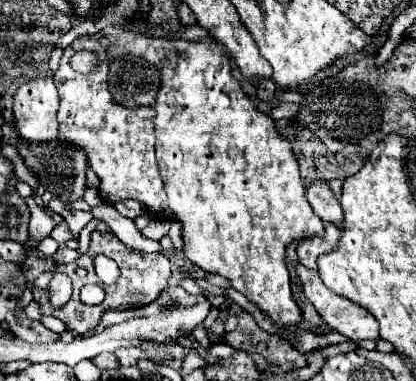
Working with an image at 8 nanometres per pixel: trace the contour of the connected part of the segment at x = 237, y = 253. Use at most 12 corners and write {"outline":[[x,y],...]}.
{"outline":[[206,37],[168,53],[158,169],[186,259],[292,327],[324,235],[290,141]]}

